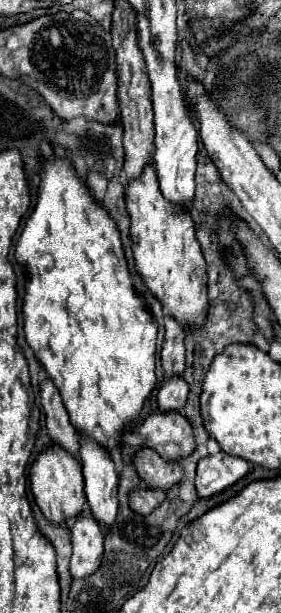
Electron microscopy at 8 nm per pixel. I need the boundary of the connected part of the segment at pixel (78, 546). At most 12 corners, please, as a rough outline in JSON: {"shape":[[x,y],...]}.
{"shape":[[89,511],[71,527],[71,575],[87,577],[103,557],[103,529]]}

